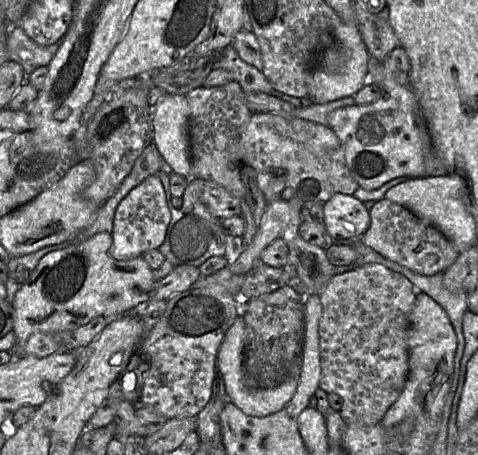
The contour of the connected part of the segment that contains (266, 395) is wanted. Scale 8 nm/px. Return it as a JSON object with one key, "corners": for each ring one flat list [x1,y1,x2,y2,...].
{"corners":[[239,315,227,331,217,354,217,369,223,377,227,399,239,407,245,414,264,417,280,411,294,396,300,380,301,367,291,370,287,376,273,387,251,387,247,383,245,372,245,348,247,330,243,315]]}

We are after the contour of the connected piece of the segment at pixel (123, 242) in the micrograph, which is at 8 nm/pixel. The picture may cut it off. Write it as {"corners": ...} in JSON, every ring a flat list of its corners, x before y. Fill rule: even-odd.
{"corners":[[157,174,150,175,134,187,116,209,112,231,114,258,127,260,158,249,165,240,170,221,171,212,162,181]]}

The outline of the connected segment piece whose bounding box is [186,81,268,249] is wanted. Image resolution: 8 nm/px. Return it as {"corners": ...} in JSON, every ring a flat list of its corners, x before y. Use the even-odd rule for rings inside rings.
{"corners":[[231,81,219,87,200,86,186,96,191,109,188,133,193,175,219,184,239,200,240,216,246,224,242,236,246,249,255,239,268,203,257,185,255,170,236,161,236,144,252,116,245,103,245,92,237,81]]}

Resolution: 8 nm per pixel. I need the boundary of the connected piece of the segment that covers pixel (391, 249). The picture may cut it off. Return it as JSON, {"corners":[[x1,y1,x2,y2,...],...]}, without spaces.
{"corners":[[386,198,369,210,370,225,363,235,364,243,385,258,421,275,434,275,452,265,459,251,435,226,417,217,408,208]]}

